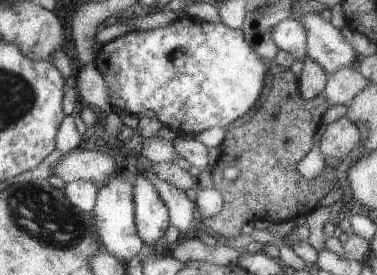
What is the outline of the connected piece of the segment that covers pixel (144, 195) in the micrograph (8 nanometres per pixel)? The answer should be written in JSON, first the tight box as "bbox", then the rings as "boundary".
{"bbox":[134,174,171,249],"boundary":[[[138,174],[134,186],[135,223],[140,238],[145,242],[147,249],[149,249],[149,244],[154,244],[158,238],[162,238],[162,234],[170,226],[171,220],[168,220],[169,207],[166,206],[161,195],[158,194],[154,184],[148,182],[142,174]]]}

